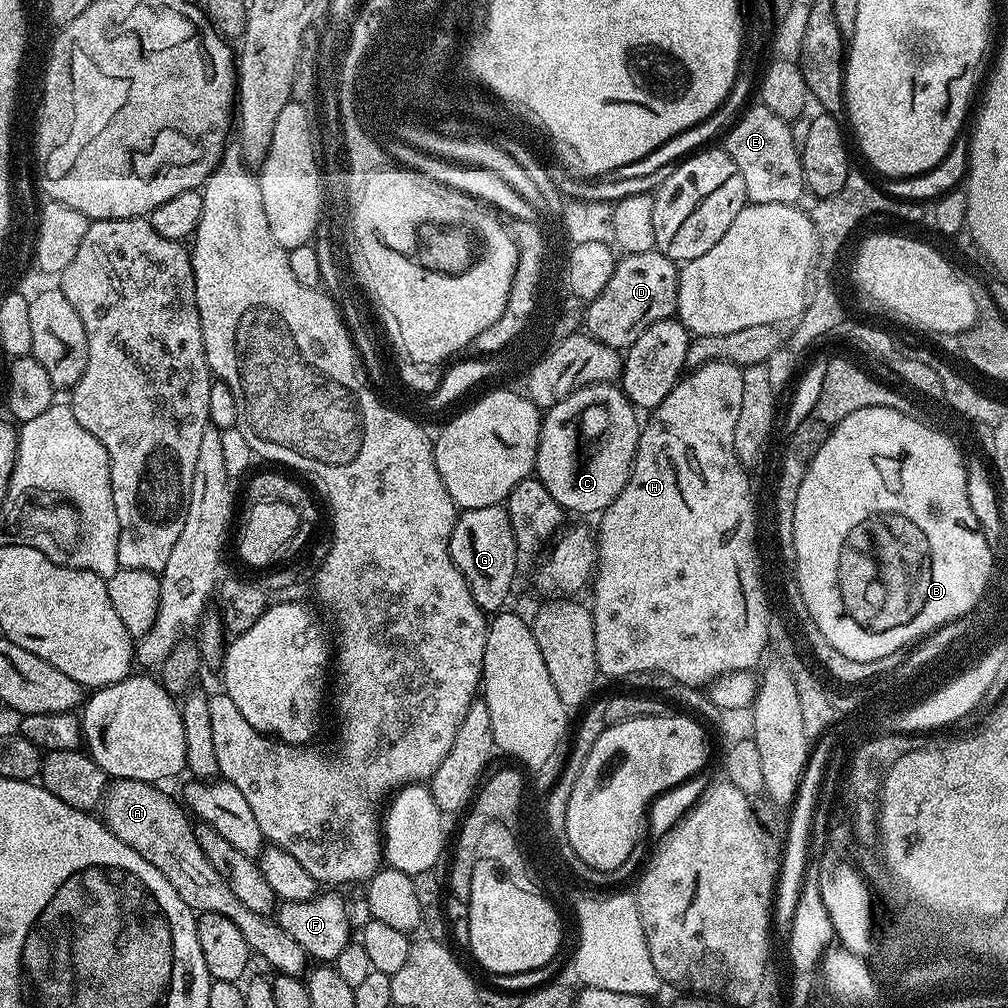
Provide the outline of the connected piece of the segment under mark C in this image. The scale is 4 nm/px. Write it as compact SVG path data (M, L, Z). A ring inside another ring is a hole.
M615 383L591 384L574 390L574 394L562 398L562 402L558 402L543 413L534 469L535 479L540 480L542 486L550 490L554 502L558 502L569 513L603 512L610 506L610 502L614 502L614 498L618 498L618 494L622 494L622 486L626 486L630 478L642 427L641 421L636 421L636 416L637 409L628 401L623 387Z

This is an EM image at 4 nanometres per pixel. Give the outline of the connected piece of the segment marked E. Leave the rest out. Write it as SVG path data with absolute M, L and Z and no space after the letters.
M763 106L749 107L736 125L728 129L726 150L742 174L742 183L751 203L799 205L800 199L806 196L800 148L794 137L789 121L778 118L778 114Z

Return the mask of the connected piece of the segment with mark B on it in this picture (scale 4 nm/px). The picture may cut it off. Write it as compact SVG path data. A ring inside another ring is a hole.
M867 408L850 414L850 418L842 418L842 422L822 442L818 454L810 462L806 470L806 478L802 478L802 486L798 486L798 498L794 502L794 522L792 523L793 554L795 556L795 581L804 599L806 610L815 624L815 631L824 635L824 640L831 651L844 654L847 659L854 659L859 666L874 662L876 657L886 656L909 647L907 636L917 636L921 630L934 622L947 620L950 614L962 611L962 606L970 602L970 598L978 594L983 587L983 571L986 568L986 550L982 545L981 528L974 512L970 508L967 497L966 456L956 449L947 431L928 432L928 428L920 428L920 424L912 424L912 420L904 420L898 410L885 408Z

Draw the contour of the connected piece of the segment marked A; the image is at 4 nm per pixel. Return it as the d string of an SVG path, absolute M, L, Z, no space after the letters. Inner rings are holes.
M112 780L102 801L102 819L108 825L109 830L122 842L126 842L126 846L130 846L130 850L142 854L142 858L146 858L146 862L150 862L150 866L162 870L166 882L170 882L170 886L174 886L174 890L178 890L182 902L186 902L186 906L190 906L193 912L222 914L226 918L230 918L230 922L234 922L234 926L238 926L242 938L246 938L249 949L255 955L257 952L270 967L277 968L275 971L279 975L303 977L310 968L308 952L302 950L302 946L298 946L298 942L294 942L294 938L290 938L290 934L286 934L286 930L282 930L282 926L278 926L275 919L254 914L252 910L242 906L242 902L238 902L237 896L230 891L230 886L226 886L222 874L218 874L218 870L214 870L214 866L210 866L210 858L206 858L206 854L202 854L202 846L198 846L196 830L189 813L179 803L176 805L166 793L159 792L158 789L156 784L143 784L141 780Z

